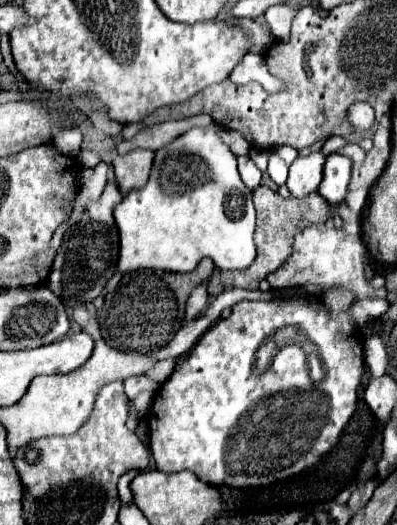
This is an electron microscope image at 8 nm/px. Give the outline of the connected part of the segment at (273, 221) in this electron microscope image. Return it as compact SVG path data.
M259 186L253 192L253 202L255 202L255 210L257 210L257 228L255 228L254 241L257 247L257 258L255 262L241 272L221 272L215 270L213 278L207 286L209 296L217 296L221 294L225 288L245 288L245 290L255 290L259 288L259 282L275 272L291 254L291 244L293 244L293 236L297 234L297 230L303 230L311 224L321 224L327 222L331 218L329 210L331 206L317 194L309 194L305 198L281 198L279 192L267 188L267 186Z

